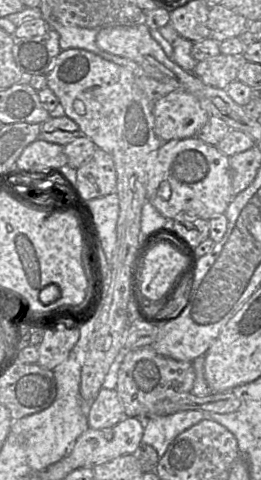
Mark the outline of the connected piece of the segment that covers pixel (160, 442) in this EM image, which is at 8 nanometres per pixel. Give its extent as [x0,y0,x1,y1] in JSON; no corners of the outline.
[141,410,214,458]

